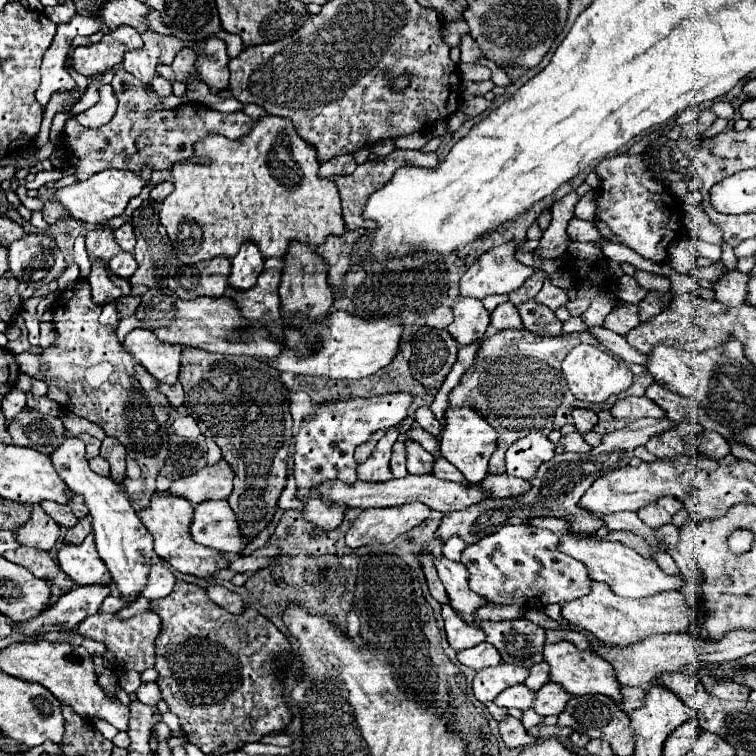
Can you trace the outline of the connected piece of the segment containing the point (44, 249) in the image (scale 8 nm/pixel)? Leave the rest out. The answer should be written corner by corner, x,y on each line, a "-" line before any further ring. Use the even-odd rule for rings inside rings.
27,234
9,246
9,270
19,282
41,288
65,270
65,258
55,240
45,234

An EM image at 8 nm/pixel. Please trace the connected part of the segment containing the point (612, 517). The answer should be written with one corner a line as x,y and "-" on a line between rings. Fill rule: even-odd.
617,512
617,514
607,514
607,516
605,516
605,514
590,513
599,518
603,518
603,520
605,520
605,526
607,526
609,530
631,530
633,534
645,538
651,546
657,546
657,548
661,548
663,552
667,550
667,546
657,540
655,530
651,530
649,526
645,526
635,512

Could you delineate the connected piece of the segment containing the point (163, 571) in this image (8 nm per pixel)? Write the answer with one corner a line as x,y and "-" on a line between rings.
155,564
149,572
149,582
143,590
143,596
147,600
159,600
159,598
165,598
171,594
173,590
173,584
175,584
175,576
171,574
171,570
167,566
161,566
161,564

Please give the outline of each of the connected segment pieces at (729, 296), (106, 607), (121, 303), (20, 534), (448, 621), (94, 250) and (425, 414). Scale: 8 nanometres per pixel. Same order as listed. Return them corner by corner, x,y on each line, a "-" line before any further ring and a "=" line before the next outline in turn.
725,270
723,278
715,282
715,296
727,306
739,306
747,302
747,274
739,270
=
107,596
107,598
103,600
99,612
111,612
111,614
113,614
113,612
125,608
125,606
127,606
127,602
125,602
121,596
=
127,296
127,298
121,298
121,300
117,300
117,310
119,310
119,316
121,316
121,318
133,316
133,312
135,312
137,308
139,308
139,298
=
33,506
31,520
15,530
19,544
33,546
39,550
51,550
59,538
59,524
47,516
41,506
=
441,604
441,616
445,622
445,634
447,642
453,650
465,650
481,644
485,640
485,634
475,624
465,624
451,608
449,604
=
111,228
89,230
85,236
85,246
87,246
89,258
97,258
97,260
105,260
105,262
109,262
111,256
115,256
121,250
113,240
=
423,406
423,408
419,408
419,410
417,410
415,420
417,420
417,424
419,424
423,430
427,430
427,432
429,432
429,434
433,434
433,436
437,436
437,434
439,434
439,430
441,430
439,422
435,420
433,412
431,412
427,406

